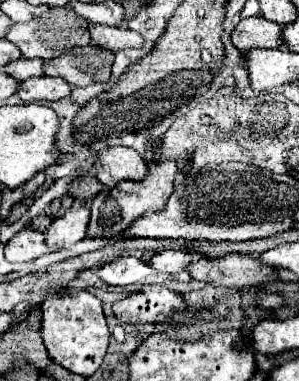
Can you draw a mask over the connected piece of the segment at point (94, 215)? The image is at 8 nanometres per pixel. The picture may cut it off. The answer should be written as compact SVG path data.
M159 160L149 164L149 174L145 180L121 180L115 188L103 188L93 200L91 200L91 222L87 228L89 238L105 236L105 238L115 238L119 236L121 230L125 230L133 220L143 216L145 212L155 212L161 210L173 192L173 178L177 172L175 160Z

